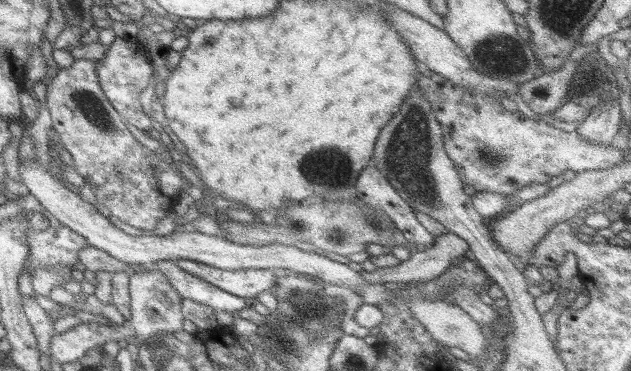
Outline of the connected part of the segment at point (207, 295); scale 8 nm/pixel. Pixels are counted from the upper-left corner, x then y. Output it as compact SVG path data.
M162 260L149 264L150 267L152 265L168 278L172 288L175 288L183 299L190 299L198 304L208 306L214 311L228 312L233 315L236 311L252 304L247 299L228 294L216 285L186 273L178 267L176 262Z

